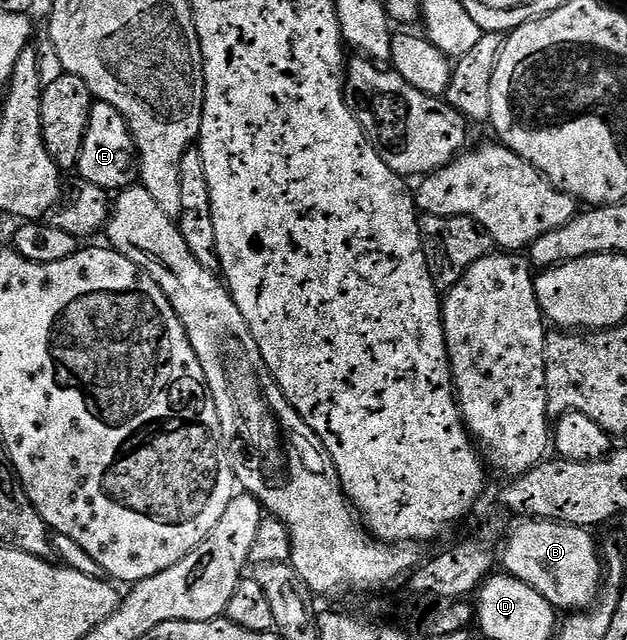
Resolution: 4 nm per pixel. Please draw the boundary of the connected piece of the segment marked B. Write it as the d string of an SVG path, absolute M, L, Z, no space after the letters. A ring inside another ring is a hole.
M531 518L521 519L512 528L512 533L507 533L503 541L504 556L502 552L502 568L509 576L515 580L521 580L526 586L538 590L546 602L550 602L552 607L563 610L571 614L581 610L587 610L596 603L602 587L602 552L596 548L596 540L591 531L569 524L559 524L557 520L533 520Z

